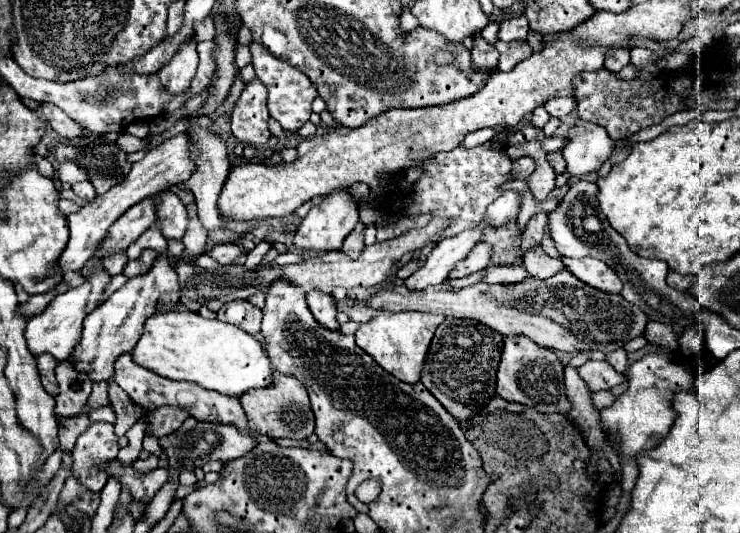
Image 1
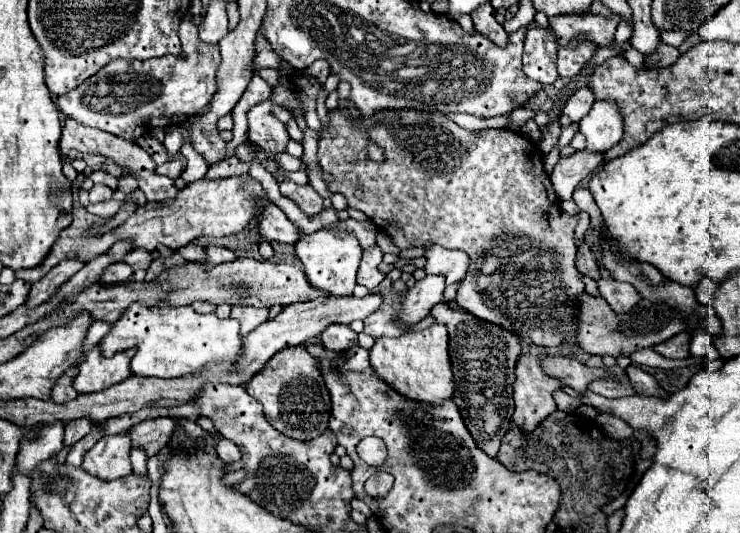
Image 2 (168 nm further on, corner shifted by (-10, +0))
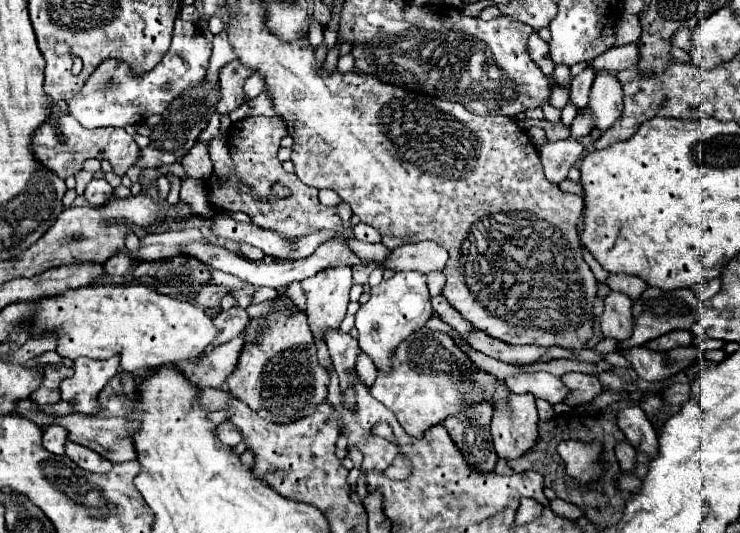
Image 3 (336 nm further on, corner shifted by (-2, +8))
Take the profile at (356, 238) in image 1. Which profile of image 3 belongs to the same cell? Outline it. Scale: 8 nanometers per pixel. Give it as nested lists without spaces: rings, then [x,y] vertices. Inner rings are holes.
[[[371,261],[366,265],[366,267],[352,267],[352,273],[354,273],[354,283],[360,283],[360,285],[368,283],[368,277],[370,277],[372,269],[375,269],[376,266],[377,263]]]

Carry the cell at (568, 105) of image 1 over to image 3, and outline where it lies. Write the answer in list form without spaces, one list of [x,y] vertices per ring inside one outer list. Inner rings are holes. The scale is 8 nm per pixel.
[[[586,67],[582,73],[578,73],[574,79],[572,79],[572,101],[578,109],[584,109],[588,105],[588,95],[590,95],[590,87],[592,87],[592,81],[596,77],[596,71],[592,67]]]

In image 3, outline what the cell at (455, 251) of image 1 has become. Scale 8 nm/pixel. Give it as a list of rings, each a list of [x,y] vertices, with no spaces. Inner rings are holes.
[[[400,271],[392,279],[372,287],[370,301],[360,305],[356,313],[356,329],[360,333],[358,343],[362,351],[374,361],[378,371],[390,371],[390,357],[394,355],[398,343],[402,343],[402,339],[410,337],[414,331],[422,329],[430,317],[432,307],[426,277],[418,271]]]

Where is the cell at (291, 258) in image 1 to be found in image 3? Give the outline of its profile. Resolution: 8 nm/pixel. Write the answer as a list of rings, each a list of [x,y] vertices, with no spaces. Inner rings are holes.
[[[239,242],[238,243],[241,252],[251,261],[262,260],[265,256],[262,250],[253,247],[247,243]]]

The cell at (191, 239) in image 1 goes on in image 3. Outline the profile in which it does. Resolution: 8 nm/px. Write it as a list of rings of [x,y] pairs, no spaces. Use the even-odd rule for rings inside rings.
[[[222,31],[220,35],[214,37],[214,51],[212,51],[212,59],[210,59],[210,67],[208,67],[208,79],[206,79],[210,83],[206,83],[206,85],[216,85],[218,83],[218,71],[234,59],[236,59],[236,55],[228,43],[228,33]]]

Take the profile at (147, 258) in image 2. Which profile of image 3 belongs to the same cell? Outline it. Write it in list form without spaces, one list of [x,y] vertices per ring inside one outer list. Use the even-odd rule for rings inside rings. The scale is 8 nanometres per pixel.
[[[112,255],[112,257],[104,263],[104,271],[106,271],[108,275],[124,275],[124,273],[128,273],[130,265],[132,265],[130,257],[126,257],[126,255]]]

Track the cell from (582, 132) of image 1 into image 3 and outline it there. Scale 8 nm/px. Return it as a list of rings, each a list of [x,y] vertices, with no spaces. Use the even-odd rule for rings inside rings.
[[[598,73],[590,91],[590,111],[594,115],[596,127],[606,131],[622,115],[622,83],[610,73]]]

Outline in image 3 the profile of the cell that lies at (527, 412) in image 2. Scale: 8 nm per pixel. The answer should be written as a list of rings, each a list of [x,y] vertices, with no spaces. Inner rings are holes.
[[[508,393],[508,407],[504,413],[492,417],[492,441],[500,459],[518,459],[534,441],[538,441],[538,411],[536,398],[530,393],[512,395]]]

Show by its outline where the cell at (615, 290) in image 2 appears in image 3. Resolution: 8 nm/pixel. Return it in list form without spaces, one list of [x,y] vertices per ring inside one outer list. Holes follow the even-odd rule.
[[[610,291],[610,295],[604,301],[600,329],[604,337],[612,337],[616,341],[626,341],[632,335],[634,319],[632,319],[632,299],[628,295],[620,291]]]

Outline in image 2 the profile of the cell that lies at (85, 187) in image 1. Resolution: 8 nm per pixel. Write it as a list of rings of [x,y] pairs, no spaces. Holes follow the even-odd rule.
[[[94,185],[90,189],[90,201],[98,203],[98,201],[108,201],[112,197],[112,189],[106,185]]]

